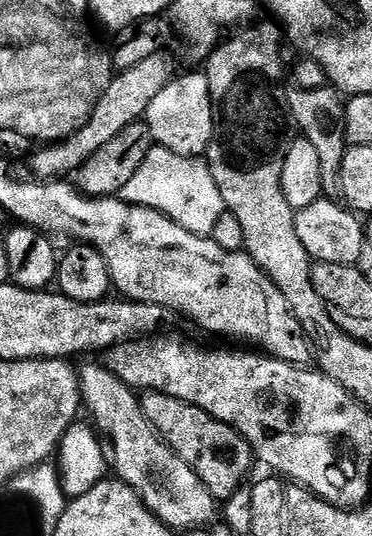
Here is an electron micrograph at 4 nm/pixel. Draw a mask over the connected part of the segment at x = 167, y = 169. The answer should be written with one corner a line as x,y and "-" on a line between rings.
156,145
147,153
147,161
139,165
139,173
123,185
120,198
136,207
155,209
171,221
183,225
183,229
206,237
212,236
219,217
226,212
219,185
215,185
215,177
211,177
211,169
204,158
183,157

